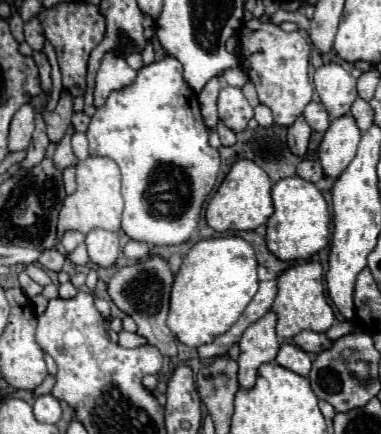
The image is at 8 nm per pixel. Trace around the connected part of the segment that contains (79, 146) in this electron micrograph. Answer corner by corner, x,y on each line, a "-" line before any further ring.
73,134
73,152
79,160
85,160
89,156
89,150
87,150
87,136
85,134

